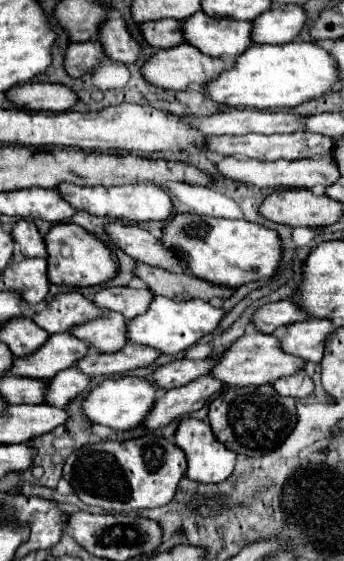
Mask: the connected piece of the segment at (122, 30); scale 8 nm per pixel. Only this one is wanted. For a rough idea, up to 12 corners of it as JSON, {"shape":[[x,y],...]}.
{"shape":[[122,17],[100,25],[108,59],[124,65],[142,53]]}

